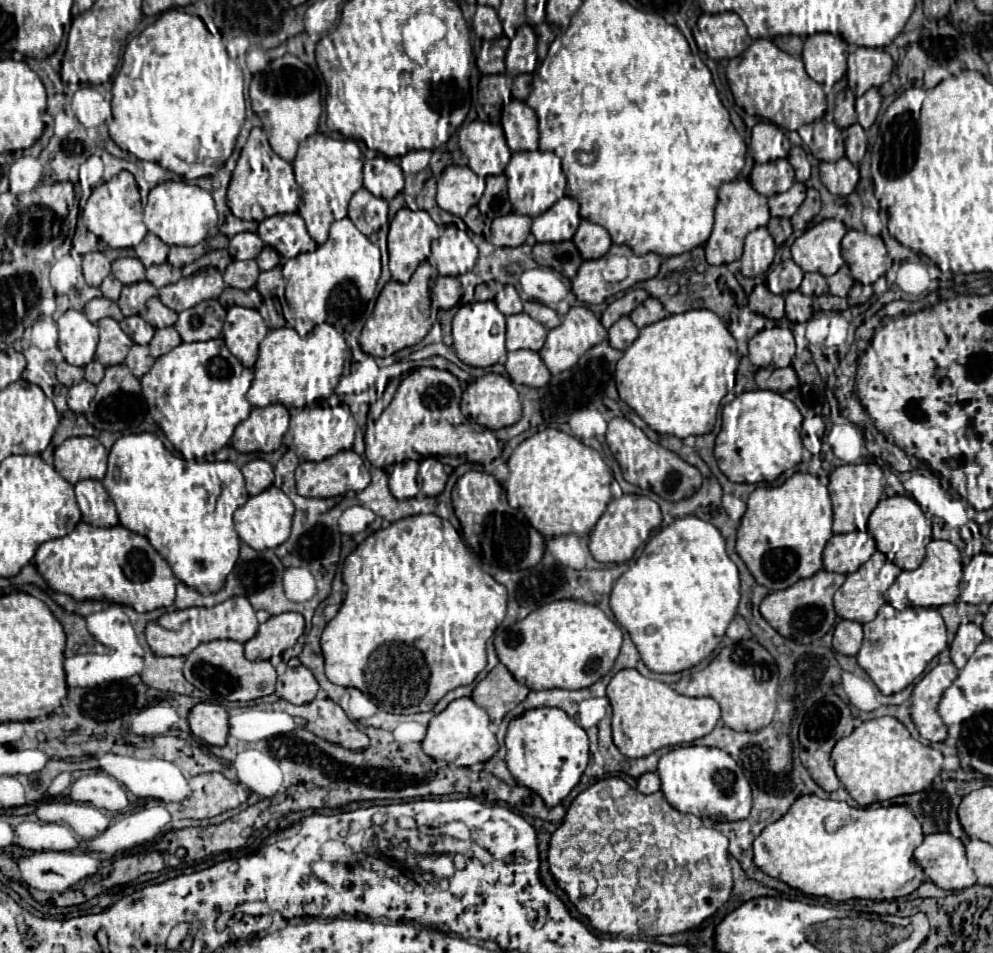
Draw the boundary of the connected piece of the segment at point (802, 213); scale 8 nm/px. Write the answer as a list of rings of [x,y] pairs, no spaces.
[[[807,188],[807,198],[805,202],[799,206],[799,210],[795,212],[795,216],[791,216],[791,224],[793,224],[793,232],[795,236],[801,234],[807,224],[819,214],[821,210],[821,198],[819,198],[819,192],[813,190],[813,188]]]

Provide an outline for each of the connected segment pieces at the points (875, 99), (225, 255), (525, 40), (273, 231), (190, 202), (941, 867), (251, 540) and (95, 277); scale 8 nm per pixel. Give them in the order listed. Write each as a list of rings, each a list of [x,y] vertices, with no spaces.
[[[871,88],[869,92],[865,92],[861,98],[857,98],[857,118],[859,118],[859,124],[867,130],[875,118],[877,118],[877,112],[881,108],[881,94],[877,88]]]
[[[211,250],[211,252],[207,252],[207,256],[203,256],[203,258],[205,258],[205,262],[207,262],[207,264],[203,264],[203,266],[215,266],[215,268],[219,268],[221,272],[223,272],[223,270],[229,266],[229,262],[233,260],[227,250]]]
[[[523,24],[507,48],[507,76],[515,78],[537,68],[537,36],[531,24]]]
[[[275,214],[259,222],[259,238],[273,246],[283,260],[295,258],[301,252],[313,252],[317,244],[305,230],[305,222],[299,214]]]
[[[163,182],[149,192],[149,200],[143,212],[145,226],[151,234],[159,236],[169,246],[191,246],[203,242],[217,226],[217,210],[211,192],[185,182]]]
[[[947,832],[925,836],[923,844],[913,852],[913,862],[943,890],[963,890],[977,882],[977,876],[967,862],[965,846]]]
[[[269,486],[261,494],[249,496],[249,500],[241,508],[235,510],[235,516],[233,516],[235,530],[237,530],[239,538],[241,538],[241,542],[245,542],[253,550],[277,548],[279,544],[283,544],[289,538],[293,510],[295,510],[293,502],[283,494],[283,490],[277,488],[277,486]]]
[[[89,252],[83,256],[83,276],[87,284],[99,286],[111,272],[111,262],[101,252]]]

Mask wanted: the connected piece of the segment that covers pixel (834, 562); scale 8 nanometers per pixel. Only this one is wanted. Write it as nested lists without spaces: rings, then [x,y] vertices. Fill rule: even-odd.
[[[869,532],[835,534],[823,550],[823,568],[829,572],[851,574],[875,552],[875,540]]]

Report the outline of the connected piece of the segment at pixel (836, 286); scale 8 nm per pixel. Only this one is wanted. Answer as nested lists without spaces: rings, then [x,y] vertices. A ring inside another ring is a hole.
[[[847,266],[839,268],[839,272],[835,272],[833,276],[827,278],[827,284],[829,284],[829,294],[833,294],[833,296],[847,296],[847,292],[853,286],[853,278],[851,278],[849,268]]]

